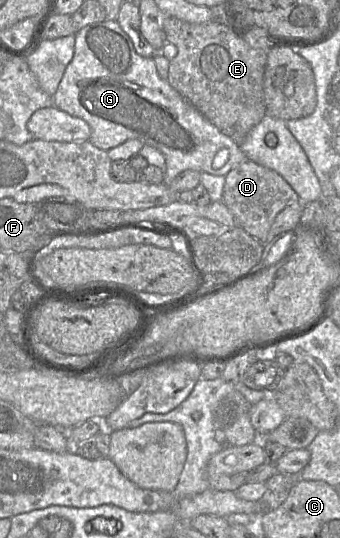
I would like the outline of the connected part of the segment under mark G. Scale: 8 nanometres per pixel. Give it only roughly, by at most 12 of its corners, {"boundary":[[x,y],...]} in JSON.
{"boundary":[[117,20],[75,33],[53,105],[108,151],[159,150],[166,181],[247,159]]}

